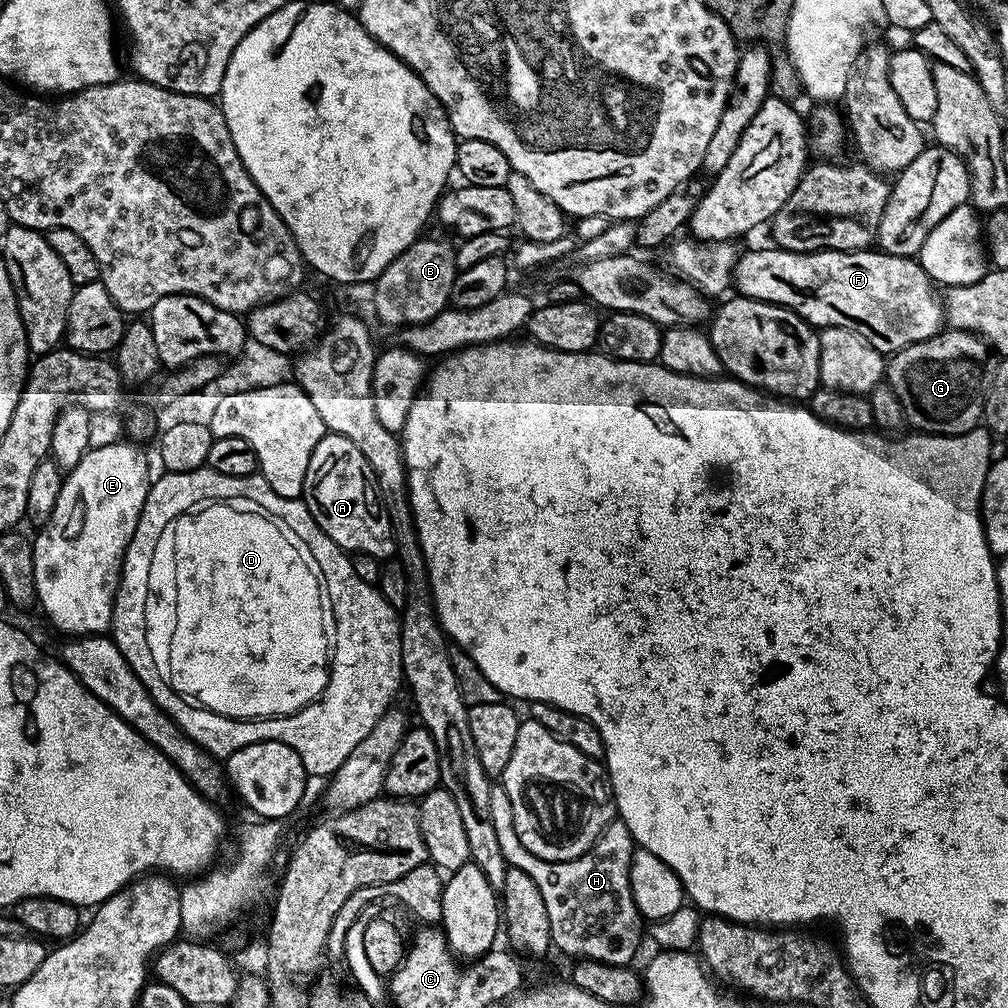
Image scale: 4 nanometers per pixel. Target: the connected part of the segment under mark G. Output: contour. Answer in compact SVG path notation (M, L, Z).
M941 330L917 344L908 344L886 360L886 382L902 402L905 421L917 433L961 436L972 432L984 414L990 348L972 332Z

